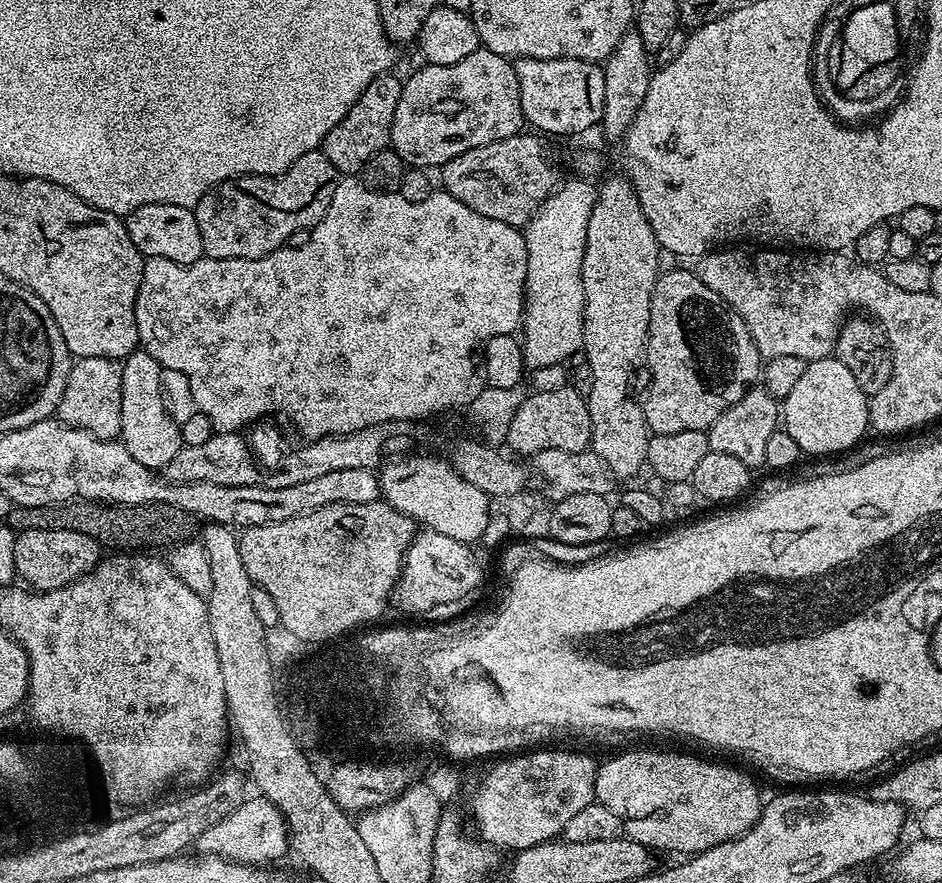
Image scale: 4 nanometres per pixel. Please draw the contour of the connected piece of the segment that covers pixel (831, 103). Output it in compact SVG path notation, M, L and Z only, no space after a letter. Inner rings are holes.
M820 26L820 30L810 36L808 84L812 84L812 96L816 96L820 108L824 113L830 114L831 120L840 120L840 124L844 124L844 132L876 132L876 128L884 128L884 124L888 124L888 120L892 120L896 112L908 112L908 96L912 96L912 90L896 90L898 86L882 86L880 92L872 96L854 96L858 92L858 82L864 74L868 74L868 68L864 68L860 76L848 76L848 81L842 82L844 44L848 44L848 26ZM838 86L848 88L848 94L836 94L834 90ZM892 102L896 102L896 110L892 110Z

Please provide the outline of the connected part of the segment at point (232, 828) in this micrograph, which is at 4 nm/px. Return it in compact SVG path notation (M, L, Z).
M256 794L245 798L222 822L210 826L206 834L197 838L194 848L197 853L205 856L217 856L223 860L235 860L237 864L254 864L268 866L271 860L280 860L289 855L290 841L288 838L288 823L284 821L278 806L274 802Z

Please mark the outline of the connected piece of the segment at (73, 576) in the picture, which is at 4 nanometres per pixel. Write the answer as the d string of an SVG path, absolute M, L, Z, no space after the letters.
M31 528L20 532L14 542L15 575L29 589L37 592L58 590L67 584L73 584L80 576L92 571L102 559L102 545L86 534L74 530L38 530Z

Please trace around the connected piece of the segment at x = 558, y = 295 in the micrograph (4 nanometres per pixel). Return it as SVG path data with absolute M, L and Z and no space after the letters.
M572 178L569 184L561 183L555 192L552 192L544 200L543 204L536 209L536 215L528 221L523 229L524 241L526 242L526 282L524 283L524 322L522 325L522 345L524 347L524 363L529 369L541 368L542 366L554 366L564 364L574 353L584 347L584 287L582 286L582 258L586 250L586 228L590 226L590 216L596 205L595 187L591 188L589 181L584 178Z

